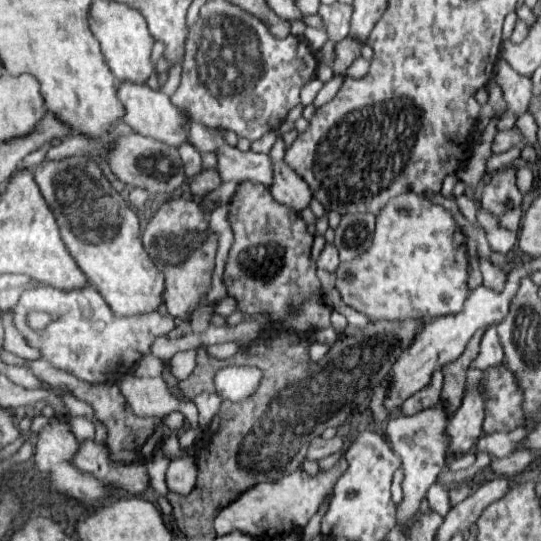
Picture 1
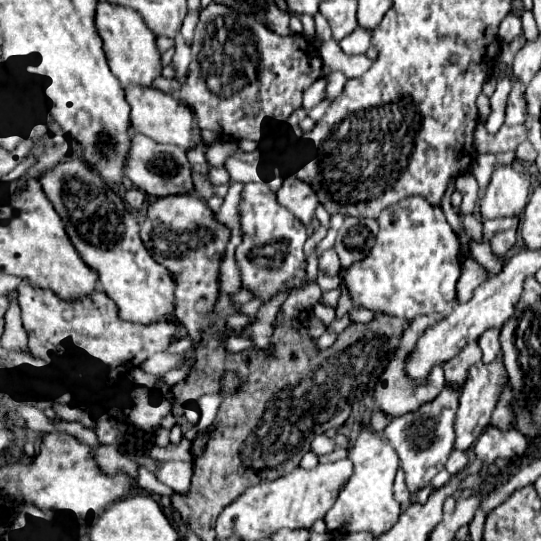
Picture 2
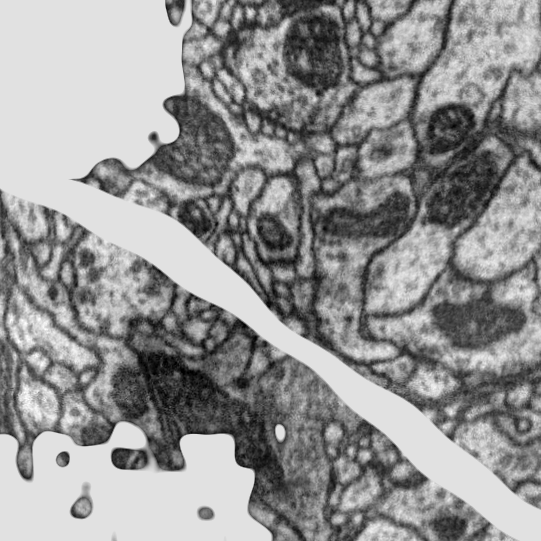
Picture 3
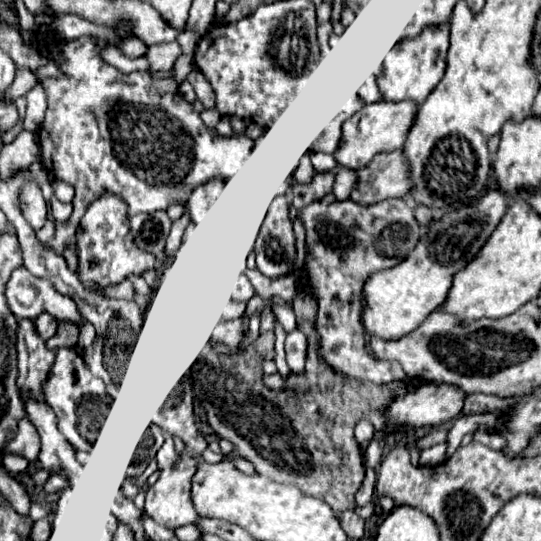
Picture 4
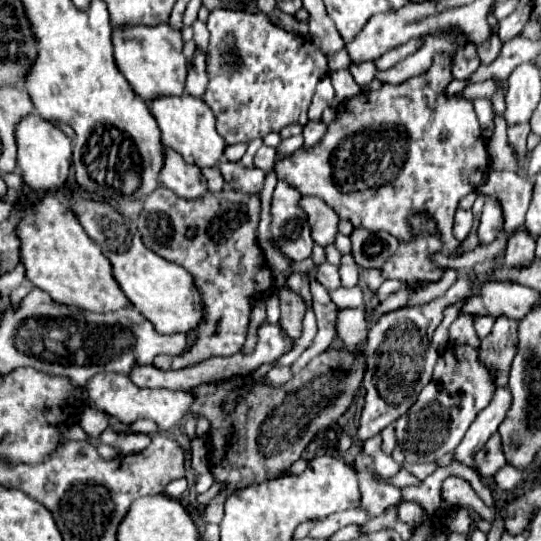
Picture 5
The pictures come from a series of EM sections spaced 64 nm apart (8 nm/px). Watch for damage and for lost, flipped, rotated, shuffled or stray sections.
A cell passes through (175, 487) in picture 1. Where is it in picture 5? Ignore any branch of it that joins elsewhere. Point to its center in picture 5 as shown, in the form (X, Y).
(87, 496)

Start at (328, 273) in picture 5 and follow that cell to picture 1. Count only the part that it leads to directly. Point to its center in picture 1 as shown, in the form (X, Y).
(329, 260)

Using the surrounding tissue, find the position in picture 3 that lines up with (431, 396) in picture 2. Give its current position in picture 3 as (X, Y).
(96, 415)

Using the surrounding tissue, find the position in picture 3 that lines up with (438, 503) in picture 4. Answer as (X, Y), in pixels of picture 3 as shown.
(416, 517)

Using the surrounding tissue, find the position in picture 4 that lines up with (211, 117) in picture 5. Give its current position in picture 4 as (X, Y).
(344, 126)

